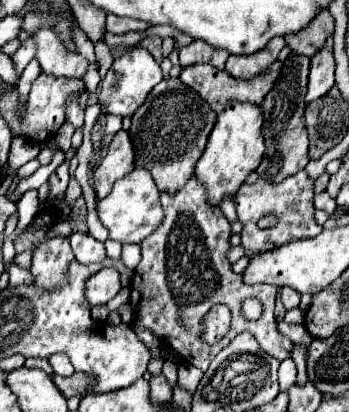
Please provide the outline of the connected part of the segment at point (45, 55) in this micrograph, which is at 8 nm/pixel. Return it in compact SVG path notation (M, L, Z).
M43 29L33 37L37 41L35 57L41 63L43 73L53 77L77 77L77 79L81 79L87 73L89 61L79 53L69 51L53 29Z

